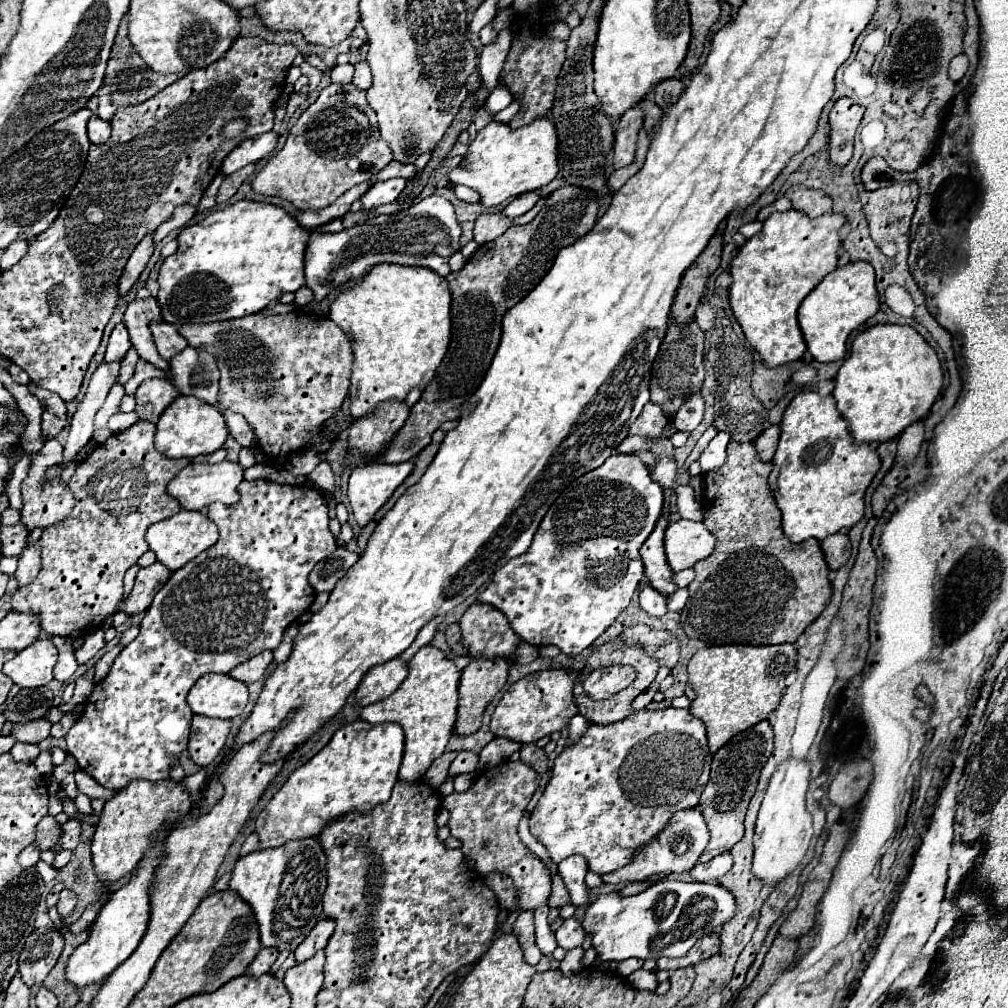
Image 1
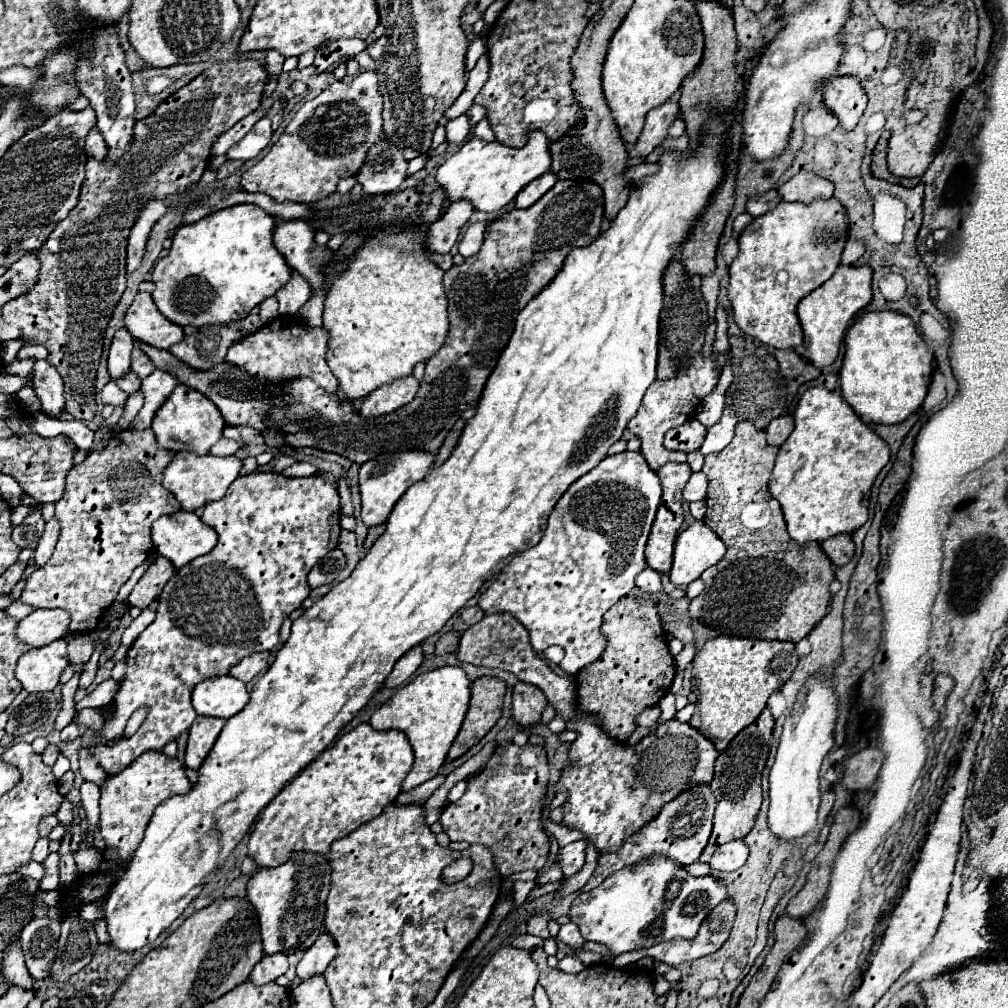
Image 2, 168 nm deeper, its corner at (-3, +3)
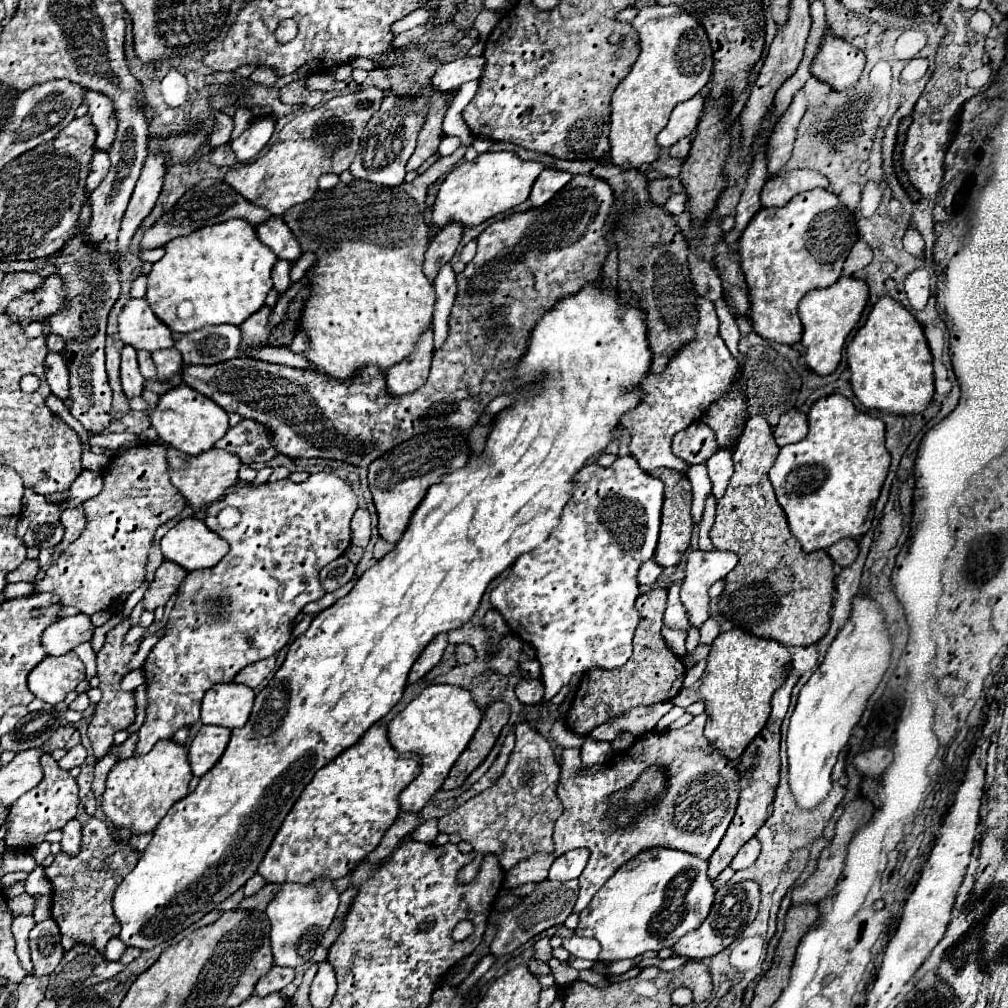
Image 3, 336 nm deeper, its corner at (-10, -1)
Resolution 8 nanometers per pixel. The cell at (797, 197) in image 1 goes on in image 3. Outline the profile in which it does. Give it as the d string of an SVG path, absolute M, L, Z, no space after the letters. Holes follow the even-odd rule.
M791 170L765 182L761 190L761 204L785 206L787 202L791 202L793 196L813 188L829 188L829 180L815 170Z

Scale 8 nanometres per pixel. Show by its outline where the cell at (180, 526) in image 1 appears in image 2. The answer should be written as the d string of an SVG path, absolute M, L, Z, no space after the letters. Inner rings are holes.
M176 512L162 516L152 524L152 542L158 554L168 558L176 568L210 552L218 534L206 526L194 512Z

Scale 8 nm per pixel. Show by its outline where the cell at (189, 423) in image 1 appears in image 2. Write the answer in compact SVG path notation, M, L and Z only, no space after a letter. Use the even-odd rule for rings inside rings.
M178 384L172 390L172 394L166 398L166 402L160 406L160 410L154 414L154 420L152 420L152 430L162 448L172 450L172 452L188 450L196 454L208 454L210 448L222 438L224 426L226 422L220 410L204 394L184 384Z

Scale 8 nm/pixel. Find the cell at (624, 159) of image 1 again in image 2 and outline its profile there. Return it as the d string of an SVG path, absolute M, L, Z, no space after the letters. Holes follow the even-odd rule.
M668 100L666 104L654 108L646 116L644 130L634 146L634 152L638 156L648 156L656 146L660 146L668 136L668 126L680 116L680 108L676 100Z

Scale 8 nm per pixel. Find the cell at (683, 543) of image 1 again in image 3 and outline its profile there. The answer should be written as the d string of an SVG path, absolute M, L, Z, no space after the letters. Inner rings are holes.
M693 550L685 566L685 578L681 580L681 602L687 608L691 626L699 628L709 618L707 590L713 582L727 576L737 564L737 556L731 550Z

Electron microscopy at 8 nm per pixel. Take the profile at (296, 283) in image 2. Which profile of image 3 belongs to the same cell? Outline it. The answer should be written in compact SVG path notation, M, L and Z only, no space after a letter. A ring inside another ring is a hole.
M277 260L275 270L273 270L273 286L275 286L275 290L277 290L277 292L281 292L281 294L291 286L289 272L291 272L291 262Z

